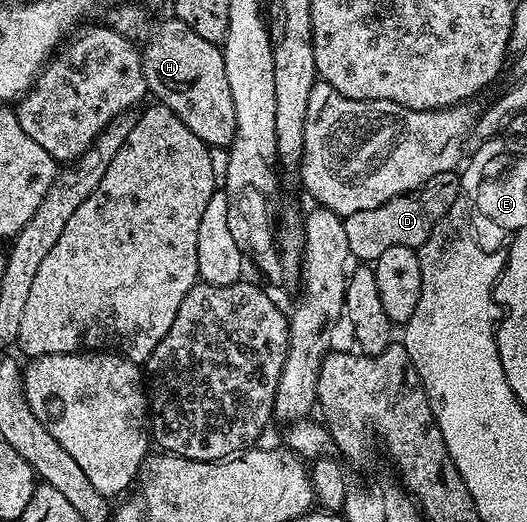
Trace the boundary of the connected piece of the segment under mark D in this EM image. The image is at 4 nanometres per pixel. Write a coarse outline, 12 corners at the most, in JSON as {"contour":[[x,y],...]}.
{"contour":[[455,172],[344,218],[350,255],[419,249],[461,193]]}

